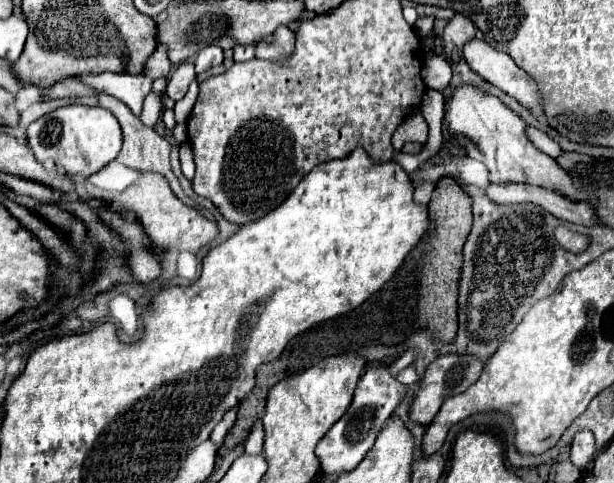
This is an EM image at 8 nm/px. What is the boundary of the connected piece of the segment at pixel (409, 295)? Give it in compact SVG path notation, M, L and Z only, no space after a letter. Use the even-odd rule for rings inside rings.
M442 177L436 185L432 201L428 205L430 213L430 227L420 239L420 243L408 253L402 267L396 275L386 283L382 291L368 299L368 303L360 305L356 311L340 315L336 319L324 321L308 329L306 333L294 337L290 345L282 351L282 355L266 365L260 365L256 371L256 385L254 389L240 401L238 405L238 419L234 427L228 431L224 439L226 449L234 449L242 443L252 423L262 415L268 389L292 375L302 373L304 369L312 367L320 359L336 353L362 353L370 345L384 345L384 343L400 343L404 337L412 335L414 331L428 327L432 329L442 341L452 341L458 329L458 285L460 285L460 271L462 271L462 249L472 229L472 201L470 197L456 185L452 177Z

